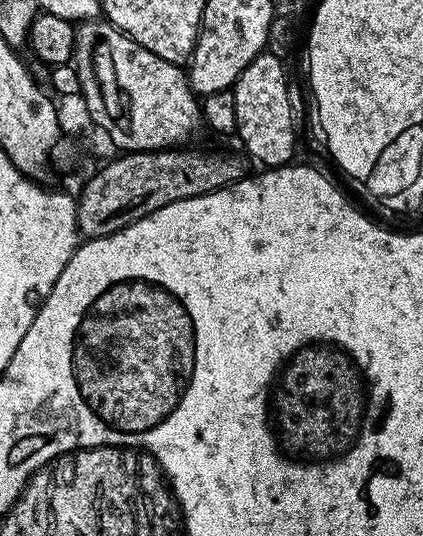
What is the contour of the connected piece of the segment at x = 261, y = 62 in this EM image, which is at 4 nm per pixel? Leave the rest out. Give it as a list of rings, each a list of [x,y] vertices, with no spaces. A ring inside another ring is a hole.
[[[265,50],[254,57],[246,70],[242,70],[232,88],[234,102],[238,106],[235,135],[240,136],[241,142],[244,143],[243,151],[253,161],[256,159],[258,163],[264,164],[260,166],[265,169],[287,165],[298,148],[298,128],[294,123],[294,116],[292,120],[294,101],[290,91],[290,79],[288,80],[287,74],[284,73],[284,67],[285,61]]]

